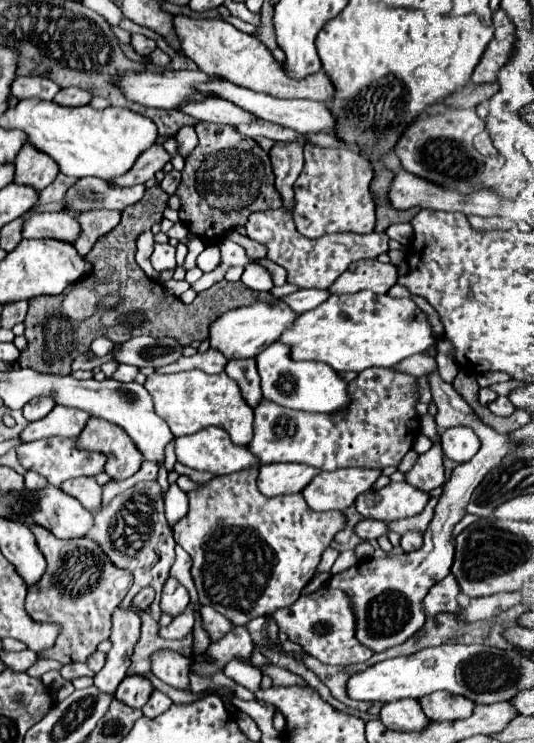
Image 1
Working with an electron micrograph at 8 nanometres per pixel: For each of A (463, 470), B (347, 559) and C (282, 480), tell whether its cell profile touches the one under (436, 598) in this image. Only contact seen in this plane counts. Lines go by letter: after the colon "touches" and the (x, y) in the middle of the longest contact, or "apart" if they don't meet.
A: touches (428, 591)
B: apart
C: apart

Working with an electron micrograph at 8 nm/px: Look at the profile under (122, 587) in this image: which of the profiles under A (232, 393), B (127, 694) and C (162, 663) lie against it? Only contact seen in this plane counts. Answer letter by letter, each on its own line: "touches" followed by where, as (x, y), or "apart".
A: apart
B: apart
C: apart

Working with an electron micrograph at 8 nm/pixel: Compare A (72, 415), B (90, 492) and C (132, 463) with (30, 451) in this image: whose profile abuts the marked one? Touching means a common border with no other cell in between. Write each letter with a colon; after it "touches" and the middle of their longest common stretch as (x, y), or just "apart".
A: touches (50, 436)
B: touches (75, 477)
C: touches (92, 451)

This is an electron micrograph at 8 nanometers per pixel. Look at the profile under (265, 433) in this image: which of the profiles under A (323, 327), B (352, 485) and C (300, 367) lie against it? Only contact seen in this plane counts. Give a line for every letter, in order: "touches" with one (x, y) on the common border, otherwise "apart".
A: touches (375, 367)
B: touches (351, 467)
C: touches (309, 410)

